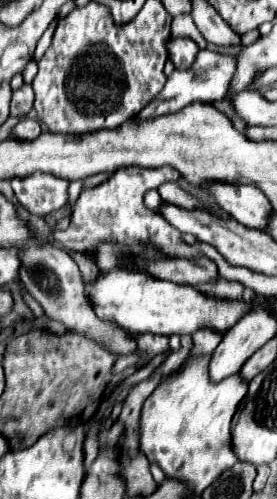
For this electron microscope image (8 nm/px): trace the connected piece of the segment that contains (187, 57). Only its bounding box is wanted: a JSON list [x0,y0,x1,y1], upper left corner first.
[168,38,200,70]

